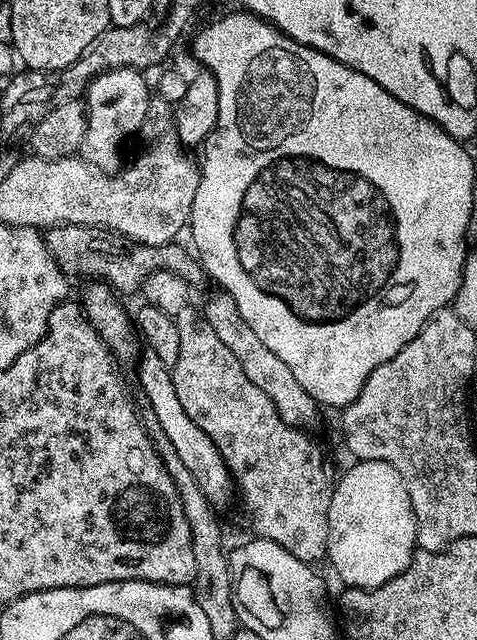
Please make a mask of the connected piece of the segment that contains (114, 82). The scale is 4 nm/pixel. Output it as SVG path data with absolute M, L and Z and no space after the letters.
M111 69L93 77L86 94L86 139L82 139L79 156L86 163L98 167L106 174L119 173L125 164L124 144L139 134L146 103L150 96L150 81L139 69Z

